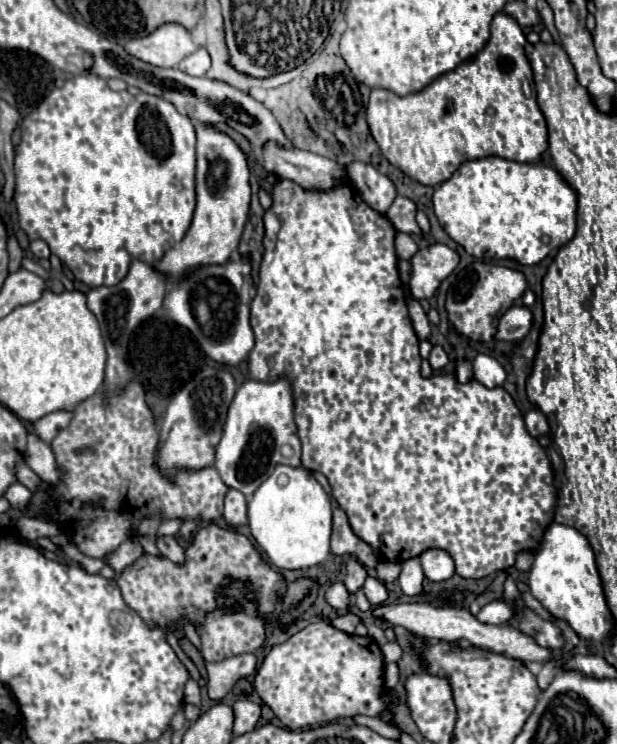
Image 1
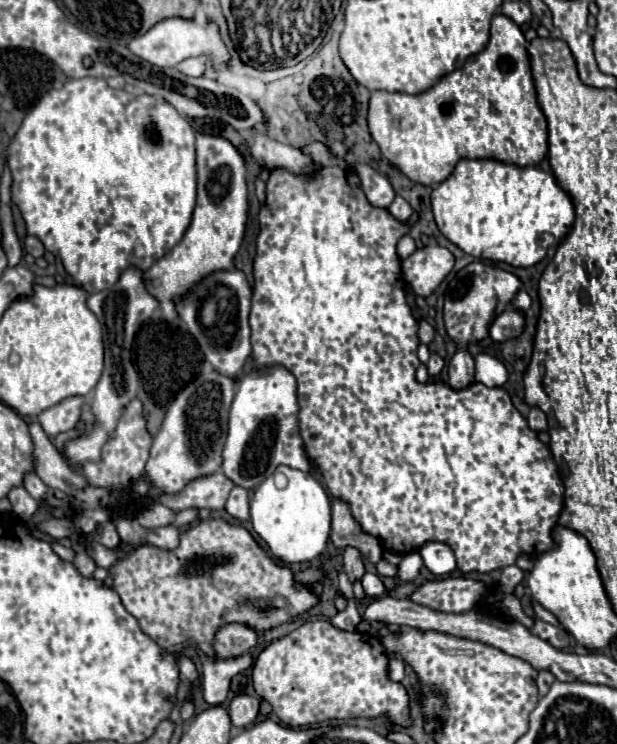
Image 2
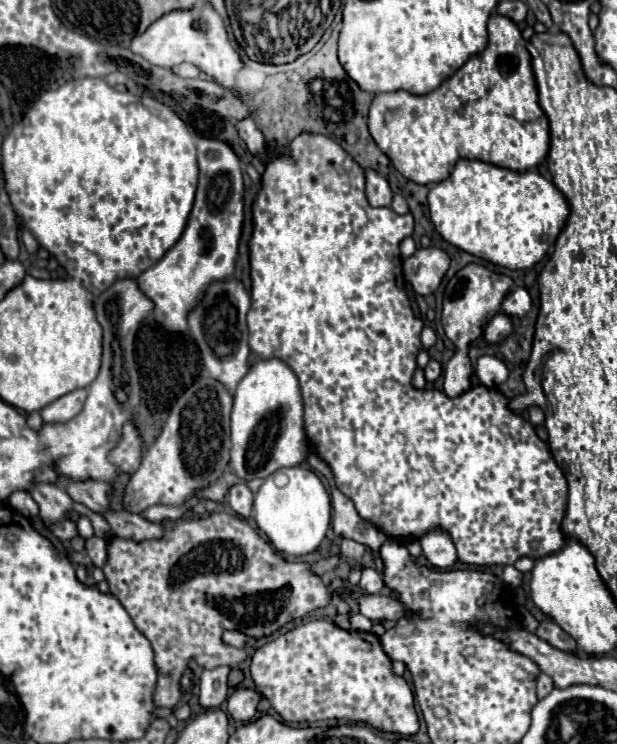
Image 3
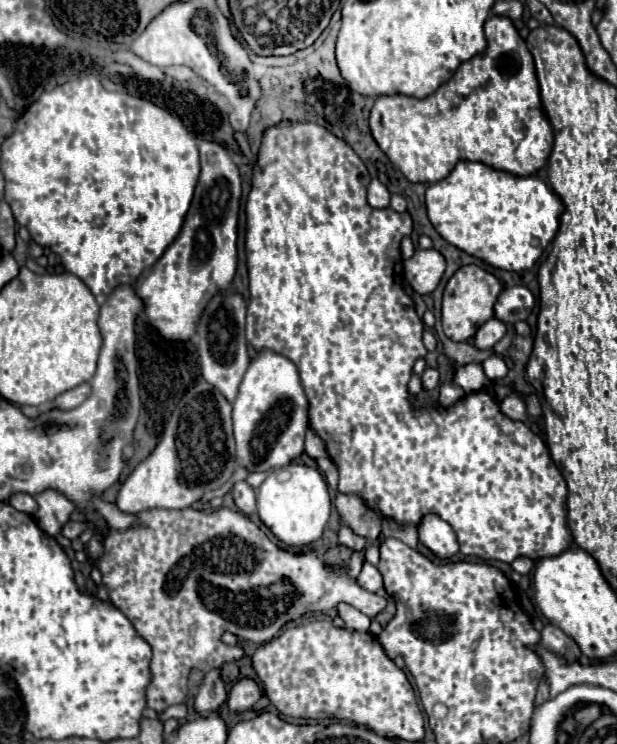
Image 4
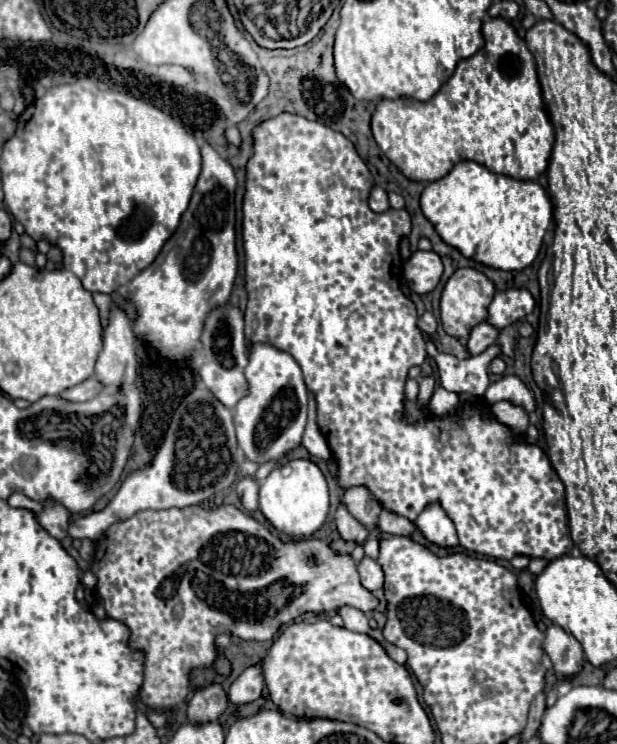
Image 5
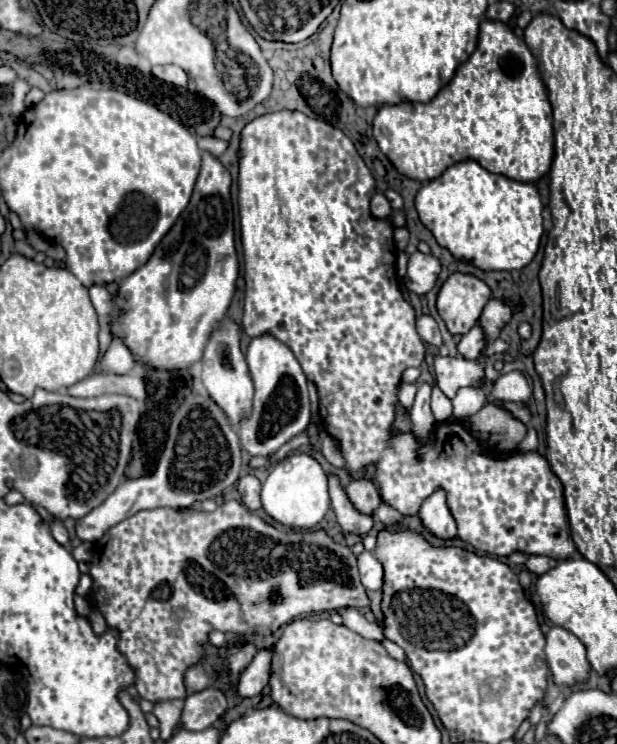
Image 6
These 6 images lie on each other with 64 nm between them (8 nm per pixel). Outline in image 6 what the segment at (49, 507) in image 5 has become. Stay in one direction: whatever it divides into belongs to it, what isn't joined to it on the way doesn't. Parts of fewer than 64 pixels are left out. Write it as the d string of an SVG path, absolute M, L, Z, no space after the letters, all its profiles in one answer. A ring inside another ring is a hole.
M56 518L50 526L52 526L52 536L54 536L54 540L56 540L58 544L66 546L66 544L68 544L68 532L66 532L66 528L62 526L62 520Z

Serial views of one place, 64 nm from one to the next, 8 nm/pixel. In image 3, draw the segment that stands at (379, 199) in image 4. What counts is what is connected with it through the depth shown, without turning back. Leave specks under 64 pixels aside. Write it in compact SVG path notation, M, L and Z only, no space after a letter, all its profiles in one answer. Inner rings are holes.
M366 170L366 196L372 206L390 206L392 190L388 182L374 170Z

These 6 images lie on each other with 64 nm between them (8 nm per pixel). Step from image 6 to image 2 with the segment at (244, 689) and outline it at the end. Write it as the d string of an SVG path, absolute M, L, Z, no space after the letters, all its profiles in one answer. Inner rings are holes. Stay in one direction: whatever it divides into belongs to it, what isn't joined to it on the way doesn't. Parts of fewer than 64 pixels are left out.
M248 694L234 696L228 708L232 724L236 728L246 728L248 724L252 724L258 716L258 706L260 706L260 700L256 696L248 696Z

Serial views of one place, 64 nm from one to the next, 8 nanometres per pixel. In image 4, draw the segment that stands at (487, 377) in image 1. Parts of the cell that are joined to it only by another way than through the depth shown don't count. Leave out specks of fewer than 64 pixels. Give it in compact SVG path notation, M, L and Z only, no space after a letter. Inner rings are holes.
M490 356L488 360L482 362L482 366L484 366L484 372L486 372L490 382L502 380L506 376L506 372L508 372L508 368L506 368L506 364L504 364L504 360L500 356Z

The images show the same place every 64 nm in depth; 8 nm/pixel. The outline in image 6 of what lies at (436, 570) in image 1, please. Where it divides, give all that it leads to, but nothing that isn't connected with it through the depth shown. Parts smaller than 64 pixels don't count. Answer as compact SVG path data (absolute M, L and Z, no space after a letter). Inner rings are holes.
M438 488L434 494L430 494L422 502L420 518L434 536L438 536L438 538L454 538L456 536L456 522L446 504L446 492L442 488Z

